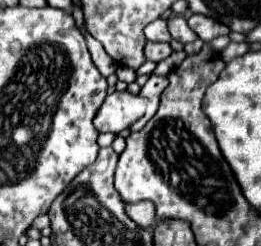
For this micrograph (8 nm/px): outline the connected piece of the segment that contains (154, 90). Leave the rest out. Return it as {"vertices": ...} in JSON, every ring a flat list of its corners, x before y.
{"vertices":[[150,75,150,79,146,81,146,85,144,85,142,91,140,91,140,95,142,95,144,99,148,99,148,107,146,107,144,117,142,117,140,121,136,121,136,125,132,125,134,131,140,131,140,129,148,123,148,119,156,113,160,93,162,93,162,89,166,89,166,85,168,85,168,77,166,77,166,75,164,75,164,77,160,77,160,75]]}

